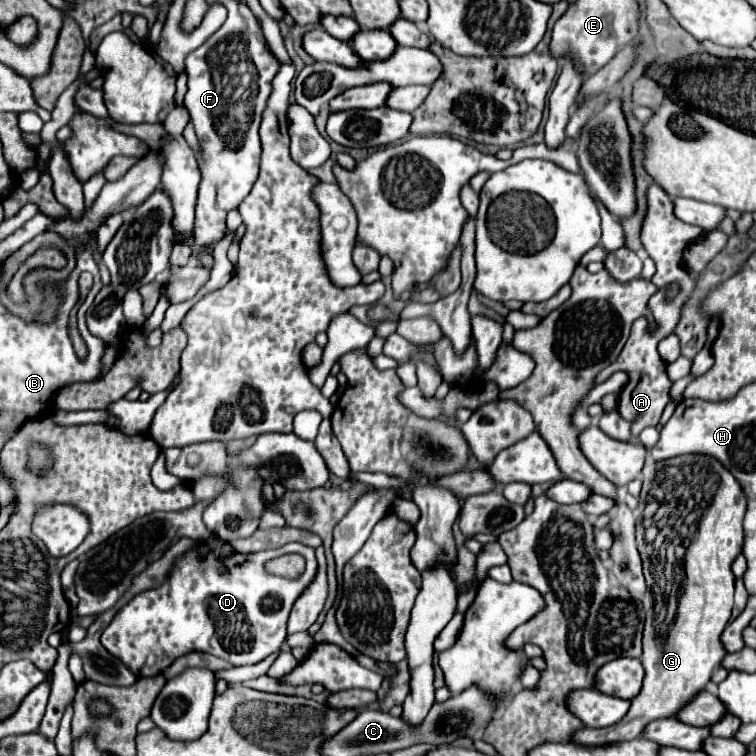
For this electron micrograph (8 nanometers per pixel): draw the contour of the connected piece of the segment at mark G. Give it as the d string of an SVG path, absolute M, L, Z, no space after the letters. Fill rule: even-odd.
M677 456L663 462L647 462L641 474L643 474L643 490L641 490L643 500L639 500L641 508L635 514L639 516L637 542L643 558L643 572L647 578L647 594L643 600L647 620L643 630L643 658L641 658L645 668L645 678L643 678L641 692L631 700L631 708L621 722L607 728L581 728L571 734L573 742L587 744L587 746L589 744L603 746L603 744L639 738L643 726L649 724L651 720L675 716L679 708L683 708L697 692L705 688L705 684L711 680L711 674L715 672L721 658L725 656L725 648L719 636L727 626L727 620L731 618L731 608L733 608L735 576L731 572L731 564L741 554L741 548L743 548L743 526L741 526L743 514L745 514L743 490L739 482L731 476L731 472L711 456ZM687 504L697 504L697 508L703 508L701 516L697 516L697 508ZM657 564L659 564L659 574L653 568Z

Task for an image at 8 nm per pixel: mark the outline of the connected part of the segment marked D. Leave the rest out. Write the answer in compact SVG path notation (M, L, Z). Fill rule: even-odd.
M199 542L195 548L187 550L183 556L175 560L173 568L169 570L161 586L143 590L141 594L133 596L133 600L127 602L115 614L111 624L101 634L101 644L107 648L109 654L119 658L137 678L149 678L155 672L163 672L179 656L185 656L189 652L213 654L229 660L233 666L257 664L265 660L269 654L281 650L281 644L287 636L289 612L299 594L302 594L313 581L316 571L315 550L299 542L291 542L275 550L237 554L235 558L227 556L225 560L219 560L205 542ZM285 554L301 554L305 558L305 571L299 578L294 580L275 578L265 570L265 562Z

